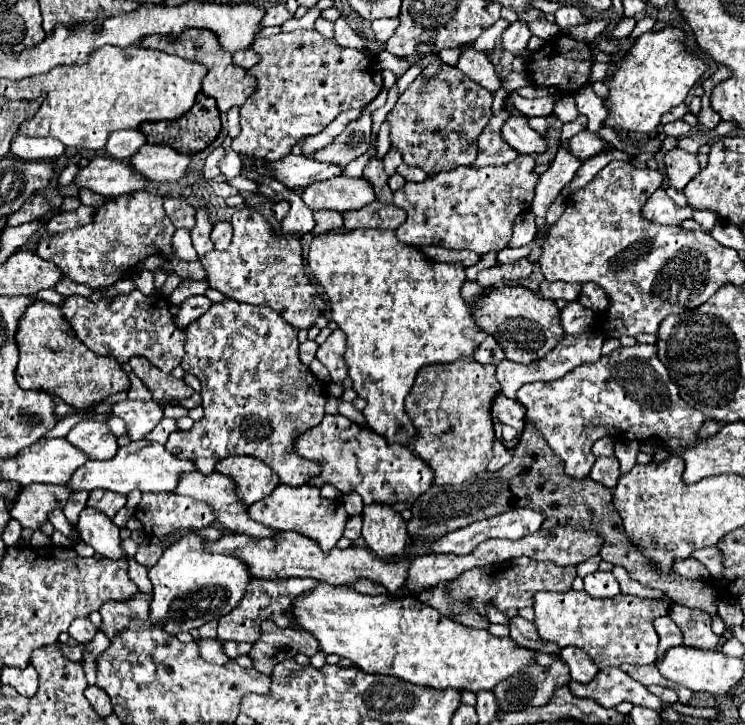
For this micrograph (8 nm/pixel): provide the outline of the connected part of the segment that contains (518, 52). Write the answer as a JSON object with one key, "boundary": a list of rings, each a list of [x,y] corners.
{"boundary":[[[515,21],[515,23],[511,23],[511,25],[505,29],[505,33],[503,33],[503,49],[509,51],[509,53],[515,55],[515,57],[527,59],[527,57],[531,57],[531,51],[529,51],[529,47],[527,47],[529,37],[531,37],[531,33],[529,33],[529,29],[525,27],[525,23]]]}

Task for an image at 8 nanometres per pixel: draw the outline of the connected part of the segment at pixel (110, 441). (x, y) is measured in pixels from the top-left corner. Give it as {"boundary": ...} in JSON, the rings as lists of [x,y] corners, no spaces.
{"boundary":[[[87,419],[83,423],[77,423],[69,435],[67,441],[81,449],[89,459],[111,459],[117,453],[117,437],[105,427],[105,423]]]}

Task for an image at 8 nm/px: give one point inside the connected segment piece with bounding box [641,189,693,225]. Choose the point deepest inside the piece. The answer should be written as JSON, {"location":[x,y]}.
{"location":[659,208]}

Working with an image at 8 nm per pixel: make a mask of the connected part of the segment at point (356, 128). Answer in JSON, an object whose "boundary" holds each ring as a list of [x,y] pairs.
{"boundary":[[[383,87],[379,95],[365,107],[359,119],[351,121],[341,135],[333,139],[323,149],[313,151],[313,159],[323,163],[333,163],[339,167],[345,167],[359,155],[363,155],[369,149],[369,135],[371,135],[371,111],[382,107],[387,100],[387,88]]]}

